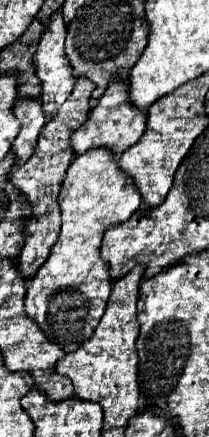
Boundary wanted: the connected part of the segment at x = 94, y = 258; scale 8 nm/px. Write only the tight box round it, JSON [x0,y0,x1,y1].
[25,152,141,354]

